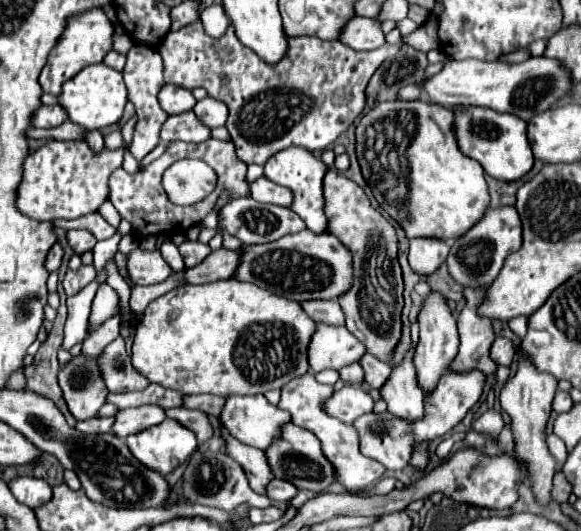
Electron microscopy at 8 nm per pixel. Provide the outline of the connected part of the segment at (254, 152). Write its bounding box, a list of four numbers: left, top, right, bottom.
[158,23,404,165]

